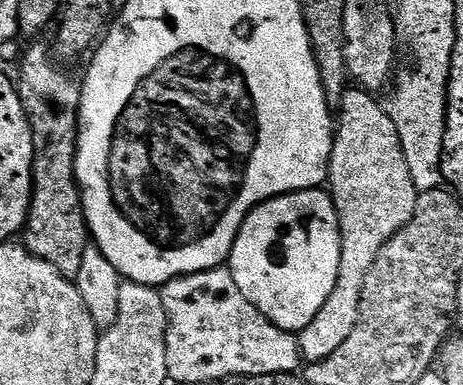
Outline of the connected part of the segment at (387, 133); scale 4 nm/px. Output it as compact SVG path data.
M349 88L339 107L339 117L335 122L333 151L329 157L329 176L327 192L333 198L337 209L337 219L341 229L341 255L339 256L339 276L335 280L335 288L331 288L331 296L327 296L327 304L315 312L311 324L300 331L301 356L306 363L322 362L335 348L343 345L343 340L355 332L355 324L359 316L359 300L363 292L363 280L367 280L367 272L371 272L371 264L375 264L375 256L383 252L383 248L411 220L417 207L419 191L415 188L415 180L411 180L411 168L407 168L407 156L403 156L403 144L399 140L399 132L395 132L395 124L380 101L376 102L370 91L360 88Z

